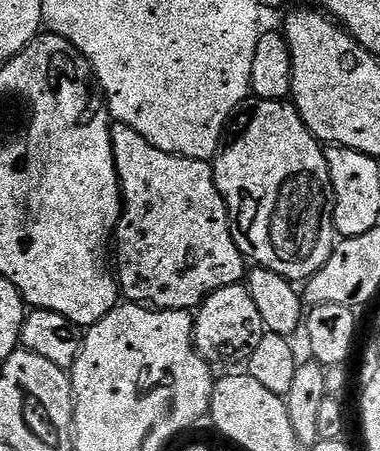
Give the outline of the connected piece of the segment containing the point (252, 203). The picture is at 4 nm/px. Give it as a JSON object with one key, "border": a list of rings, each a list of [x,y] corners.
{"border":[[[257,100],[252,104],[254,106],[250,110],[241,108],[232,115],[231,121],[227,126],[227,137],[222,141],[211,162],[213,179],[217,185],[218,192],[223,196],[225,207],[229,213],[231,236],[235,240],[239,252],[244,254],[250,263],[256,264],[260,269],[279,272],[279,276],[290,280],[298,280],[297,278],[301,278],[300,280],[308,280],[315,272],[319,272],[319,268],[323,268],[323,264],[327,264],[327,260],[331,256],[335,245],[331,191],[329,188],[329,169],[327,168],[325,152],[322,143],[318,142],[314,134],[303,124],[297,107],[293,105],[292,101],[282,100],[272,102],[271,100]]]}

